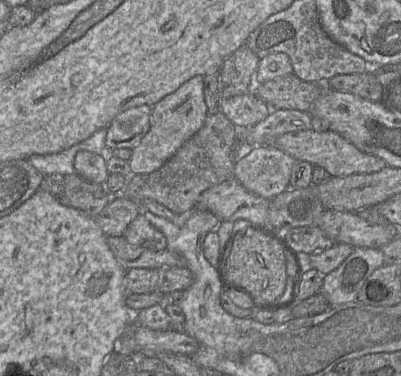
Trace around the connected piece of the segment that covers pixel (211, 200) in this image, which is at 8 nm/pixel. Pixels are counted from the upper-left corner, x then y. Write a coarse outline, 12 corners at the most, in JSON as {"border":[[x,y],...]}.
{"border":[[234,177],[205,190],[195,208],[220,220],[267,223],[270,200]]}

